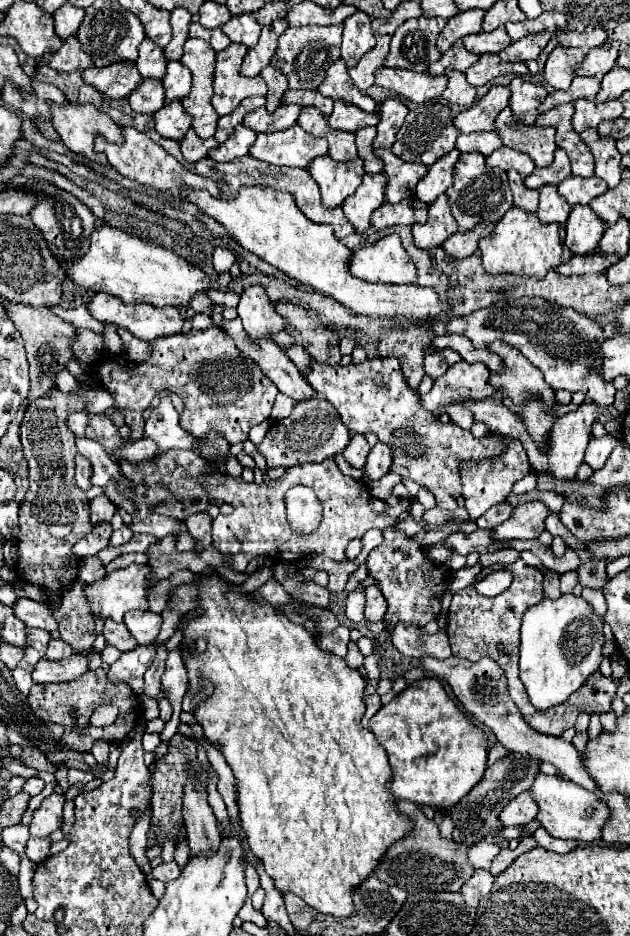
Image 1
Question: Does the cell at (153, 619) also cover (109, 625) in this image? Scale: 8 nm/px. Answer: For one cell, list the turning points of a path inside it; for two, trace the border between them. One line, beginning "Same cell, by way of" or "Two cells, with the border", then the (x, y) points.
Two cells, with the border (123, 623), (128, 627), (130, 634), (132, 634), (132, 636), (137, 640), (137, 643), (139, 645)

